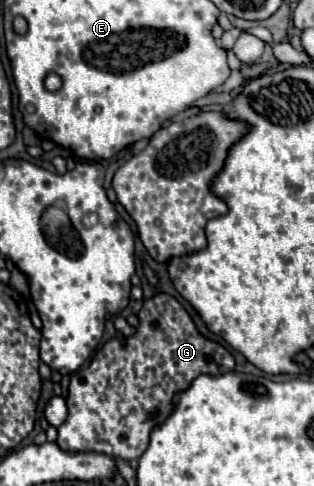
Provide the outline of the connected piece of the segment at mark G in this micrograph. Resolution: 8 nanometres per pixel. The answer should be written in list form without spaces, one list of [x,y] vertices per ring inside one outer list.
[[[168,294],[144,302],[140,324],[126,344],[118,338],[98,350],[92,364],[70,380],[68,418],[58,428],[56,444],[64,452],[98,452],[134,460],[148,448],[150,432],[170,416],[172,398],[186,390],[200,374],[218,376],[234,370],[230,352],[204,338],[182,304]]]

